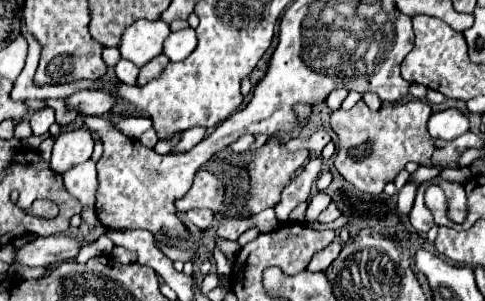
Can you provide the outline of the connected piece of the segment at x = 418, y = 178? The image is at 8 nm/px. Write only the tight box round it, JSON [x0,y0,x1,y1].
[409,166,441,188]

